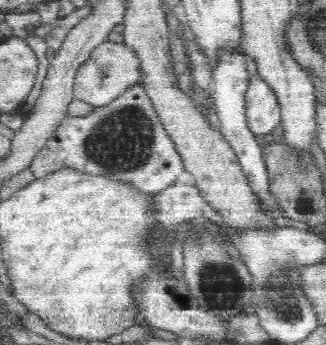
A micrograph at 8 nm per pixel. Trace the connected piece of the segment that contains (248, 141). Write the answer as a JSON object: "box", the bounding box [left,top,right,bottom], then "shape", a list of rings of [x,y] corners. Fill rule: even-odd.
{"box":[212,52,286,218],"shape":[[[228,52],[226,56],[220,56],[218,66],[214,66],[212,91],[213,103],[216,116],[220,120],[219,130],[223,133],[223,137],[232,146],[232,151],[239,158],[240,165],[243,166],[243,172],[248,178],[252,191],[260,198],[260,202],[264,202],[269,206],[273,216],[276,218],[286,218],[286,213],[276,203],[276,197],[270,195],[270,180],[268,177],[263,148],[259,138],[247,127],[247,116],[245,115],[245,93],[248,90],[249,75],[246,71],[246,54],[238,52],[231,54]]]}

